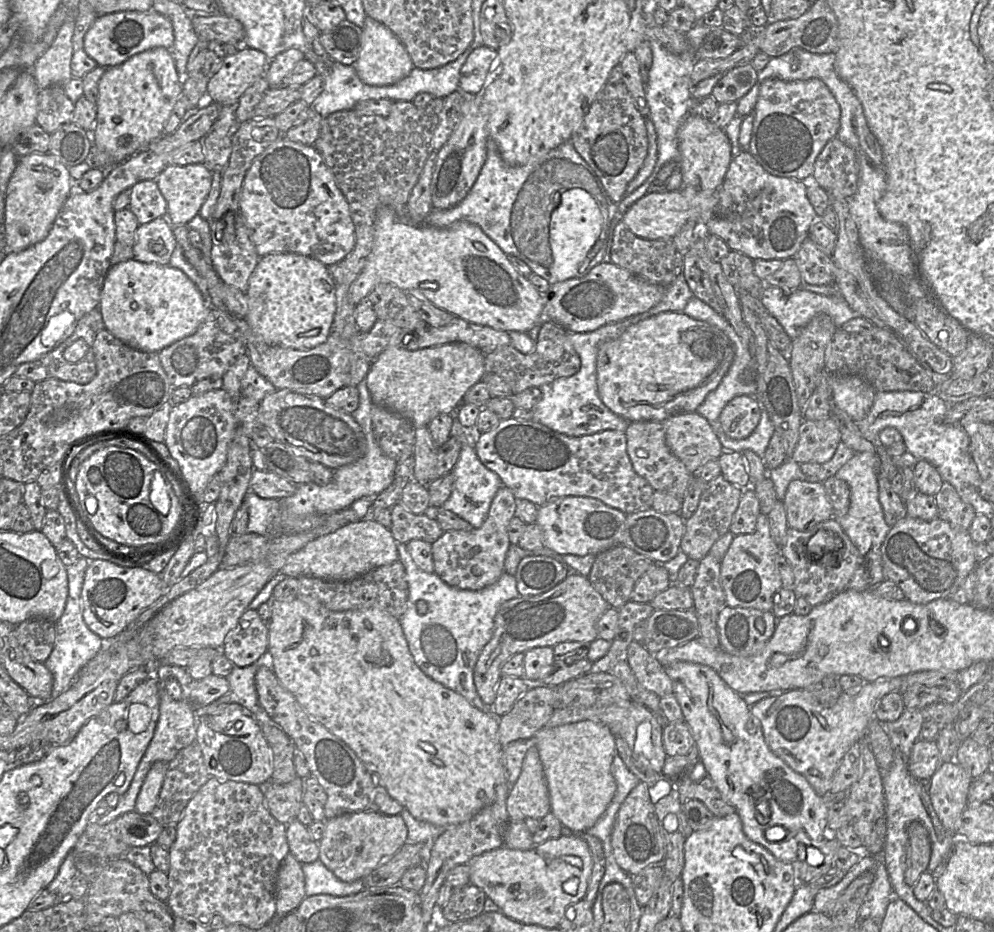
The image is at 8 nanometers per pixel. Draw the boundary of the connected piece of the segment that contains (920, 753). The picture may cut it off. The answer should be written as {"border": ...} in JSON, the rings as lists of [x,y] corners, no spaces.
{"border":[[[918,739],[907,762],[909,773],[917,780],[929,779],[942,762],[936,740]]]}

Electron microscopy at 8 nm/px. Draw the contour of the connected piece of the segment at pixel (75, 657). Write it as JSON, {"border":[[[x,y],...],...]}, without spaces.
{"border":[[[80,557],[78,561],[67,567],[68,596],[64,612],[55,623],[56,638],[54,648],[49,657],[43,662],[53,675],[51,698],[56,698],[67,690],[83,667],[93,659],[103,647],[103,639],[93,633],[85,624],[82,616],[81,593],[89,560]]]}

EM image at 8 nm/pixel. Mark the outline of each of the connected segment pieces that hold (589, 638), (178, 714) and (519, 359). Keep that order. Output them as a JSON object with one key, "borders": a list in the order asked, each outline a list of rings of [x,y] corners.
{"borders":[[[[570,571],[563,581],[547,592],[533,596],[519,595],[505,601],[495,615],[492,637],[474,666],[474,685],[482,701],[492,705],[502,677],[501,667],[514,654],[535,647],[554,647],[562,642],[591,643],[598,638],[597,622],[609,607],[588,577],[574,571]]],[[[163,682],[158,683],[158,691],[160,698],[159,718],[154,735],[139,762],[129,788],[120,796],[118,805],[114,809],[111,809],[105,815],[100,816],[96,822],[100,825],[105,825],[125,813],[135,811],[137,796],[151,766],[158,761],[168,764],[175,758],[179,751],[196,742],[197,733],[195,728],[194,707],[188,701],[173,700],[165,690]]],[[[544,320],[533,352],[523,354],[512,345],[500,346],[485,356],[485,371],[503,378],[512,394],[521,393],[528,388],[540,388],[557,378],[572,376],[579,371],[581,361],[571,343],[570,333],[572,332],[556,322]]]]}

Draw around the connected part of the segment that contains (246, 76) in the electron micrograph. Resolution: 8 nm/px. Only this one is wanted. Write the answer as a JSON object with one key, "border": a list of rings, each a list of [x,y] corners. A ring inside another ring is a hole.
{"border":[[[245,47],[234,55],[225,56],[220,69],[210,78],[207,86],[206,94],[214,102],[221,105],[219,116],[212,125],[211,131],[216,131],[220,136],[232,136],[234,129],[237,127],[235,113],[239,99],[251,85],[265,76],[269,61],[263,52],[249,47]]]}

